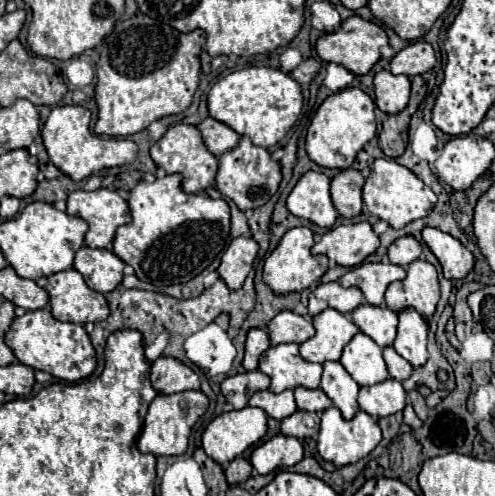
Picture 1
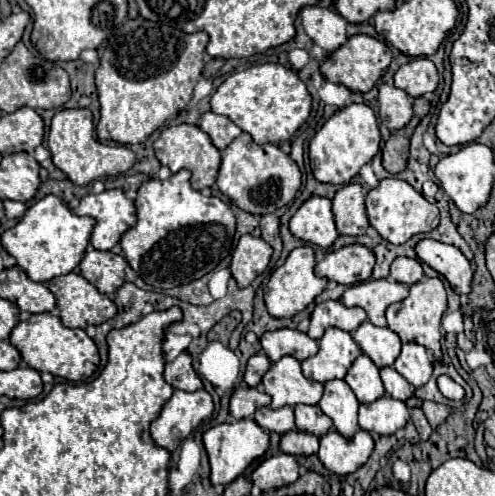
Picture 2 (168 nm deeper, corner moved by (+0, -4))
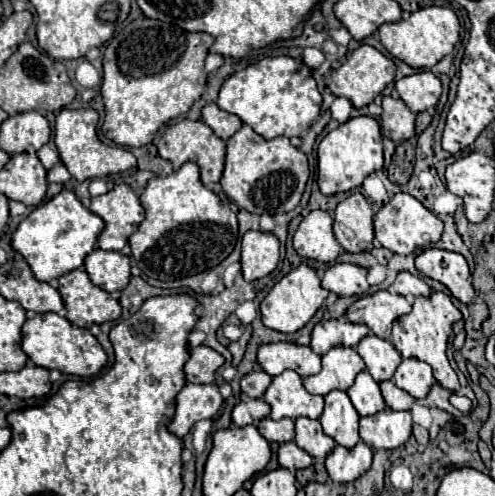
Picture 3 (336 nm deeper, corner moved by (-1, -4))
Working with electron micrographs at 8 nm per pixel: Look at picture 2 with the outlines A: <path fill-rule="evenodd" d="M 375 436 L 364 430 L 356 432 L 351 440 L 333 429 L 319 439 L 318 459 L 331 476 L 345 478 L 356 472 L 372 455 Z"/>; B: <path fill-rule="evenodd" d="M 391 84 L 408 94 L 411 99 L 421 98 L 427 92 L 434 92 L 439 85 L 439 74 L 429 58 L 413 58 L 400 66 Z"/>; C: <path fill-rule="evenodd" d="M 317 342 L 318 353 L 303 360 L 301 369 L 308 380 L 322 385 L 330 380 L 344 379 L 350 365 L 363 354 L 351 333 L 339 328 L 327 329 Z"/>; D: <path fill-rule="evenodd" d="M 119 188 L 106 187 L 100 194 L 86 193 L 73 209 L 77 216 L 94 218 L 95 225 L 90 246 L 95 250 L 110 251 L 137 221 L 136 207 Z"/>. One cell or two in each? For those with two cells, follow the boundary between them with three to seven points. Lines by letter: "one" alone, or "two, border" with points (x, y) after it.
A: one
B: one
C: one
D: one

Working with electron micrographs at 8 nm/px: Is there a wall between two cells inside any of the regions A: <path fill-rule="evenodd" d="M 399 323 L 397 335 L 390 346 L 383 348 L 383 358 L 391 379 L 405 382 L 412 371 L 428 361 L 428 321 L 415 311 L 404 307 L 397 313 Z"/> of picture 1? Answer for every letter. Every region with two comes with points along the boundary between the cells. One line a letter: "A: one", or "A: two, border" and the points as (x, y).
A: two, border (392, 345), (394, 350), (413, 368)

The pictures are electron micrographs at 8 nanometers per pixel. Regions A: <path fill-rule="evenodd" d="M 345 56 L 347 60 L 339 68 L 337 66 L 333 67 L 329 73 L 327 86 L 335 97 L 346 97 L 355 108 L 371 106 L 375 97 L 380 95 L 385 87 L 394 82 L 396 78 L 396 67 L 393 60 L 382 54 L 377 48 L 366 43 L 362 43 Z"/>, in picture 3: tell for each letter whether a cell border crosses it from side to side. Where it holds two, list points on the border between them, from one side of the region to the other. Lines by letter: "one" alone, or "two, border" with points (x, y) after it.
A: one

